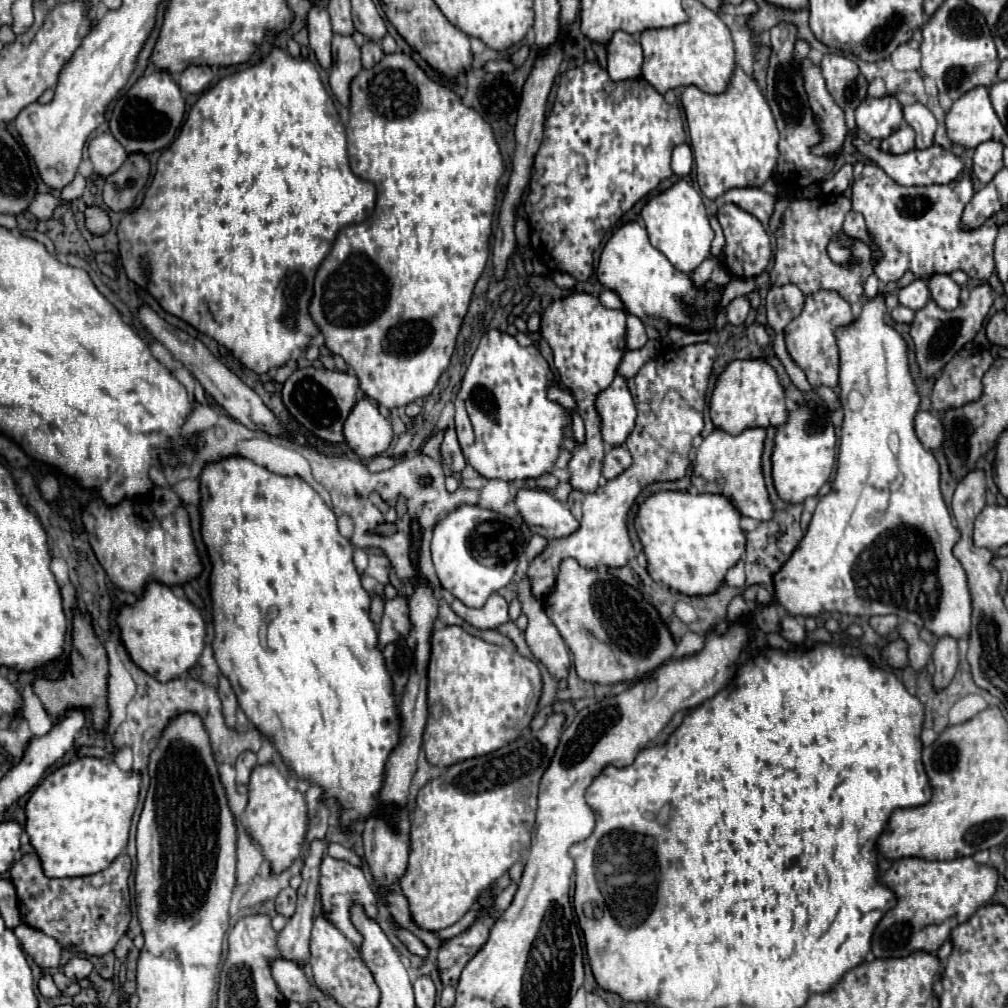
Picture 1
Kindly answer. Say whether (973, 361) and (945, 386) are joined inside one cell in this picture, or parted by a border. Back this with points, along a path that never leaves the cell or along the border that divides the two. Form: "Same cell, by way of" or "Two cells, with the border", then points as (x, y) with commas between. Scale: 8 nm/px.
Same cell, by way of (945, 376)

